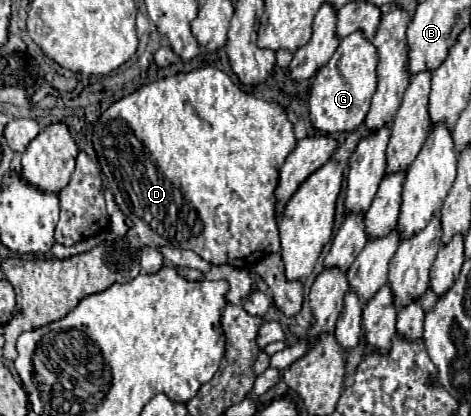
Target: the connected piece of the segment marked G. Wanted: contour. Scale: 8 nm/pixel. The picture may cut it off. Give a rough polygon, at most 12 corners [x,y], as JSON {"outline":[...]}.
{"outline":[[344,37],[310,89],[322,133],[354,131],[376,91],[376,47]]}

